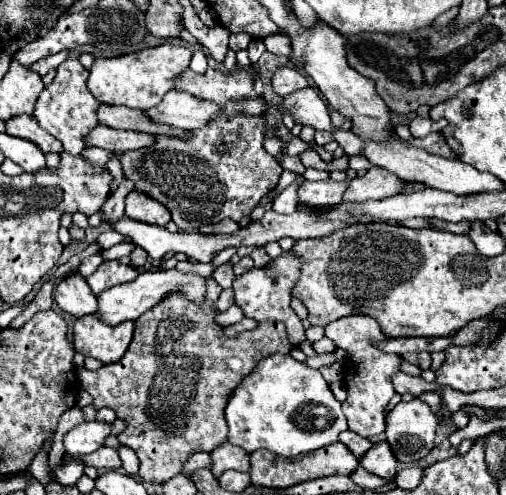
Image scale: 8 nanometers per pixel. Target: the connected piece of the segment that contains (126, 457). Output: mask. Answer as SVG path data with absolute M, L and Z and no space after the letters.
M119 446L119 456L121 456L121 462L123 462L123 468L127 474L131 476L137 476L137 470L139 470L139 458L135 454L135 450L129 450L127 446Z

